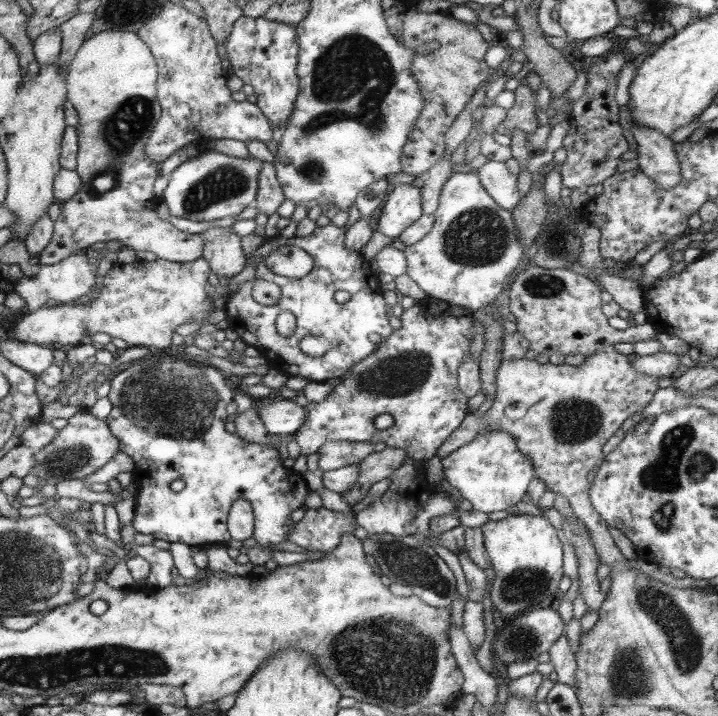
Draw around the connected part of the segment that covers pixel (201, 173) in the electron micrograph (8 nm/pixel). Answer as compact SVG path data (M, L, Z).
M215 150L202 152L185 159L169 174L162 202L166 203L171 215L196 222L227 216L237 218L246 207L253 206L257 201L260 172L263 172L264 164L264 160L254 156L238 158Z

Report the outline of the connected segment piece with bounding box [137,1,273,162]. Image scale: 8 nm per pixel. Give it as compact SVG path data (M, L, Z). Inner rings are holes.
M168 2L164 4L162 12L148 21L137 32L139 37L151 48L152 55L159 62L159 87L160 102L163 105L163 116L160 124L155 125L151 138L147 144L147 154L156 162L164 162L173 158L174 152L188 146L188 144L200 144L200 140L218 140L219 138L232 138L232 140L256 139L266 143L272 140L273 126L267 119L267 115L259 106L250 101L237 102L232 99L232 92L226 86L226 72L222 68L222 60L218 56L218 44L212 38L210 27L206 20L200 16L188 12L182 8L182 4Z

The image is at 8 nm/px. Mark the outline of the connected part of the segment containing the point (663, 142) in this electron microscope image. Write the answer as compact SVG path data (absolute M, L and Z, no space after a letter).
M636 123L631 131L638 143L638 169L664 188L674 187L682 182L682 170L672 139L656 129Z

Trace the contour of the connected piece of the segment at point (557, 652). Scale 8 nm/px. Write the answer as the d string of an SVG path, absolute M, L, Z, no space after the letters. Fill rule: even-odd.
M563 634L550 646L549 650L550 660L554 664L555 670L558 675L558 683L566 684L568 686L576 686L577 679L575 676L577 662L574 656L572 644L568 637Z

